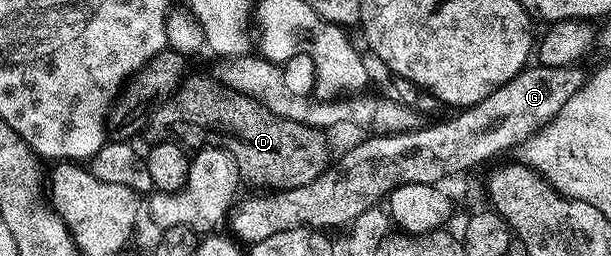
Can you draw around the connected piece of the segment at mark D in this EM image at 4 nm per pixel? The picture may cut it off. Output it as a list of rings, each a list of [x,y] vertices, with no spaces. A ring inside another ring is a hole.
[[[218,78],[184,79],[177,94],[156,108],[149,124],[159,141],[174,141],[187,149],[223,147],[234,155],[244,180],[265,183],[269,189],[309,185],[333,162],[331,147],[322,130],[274,115],[262,103],[234,91]]]

